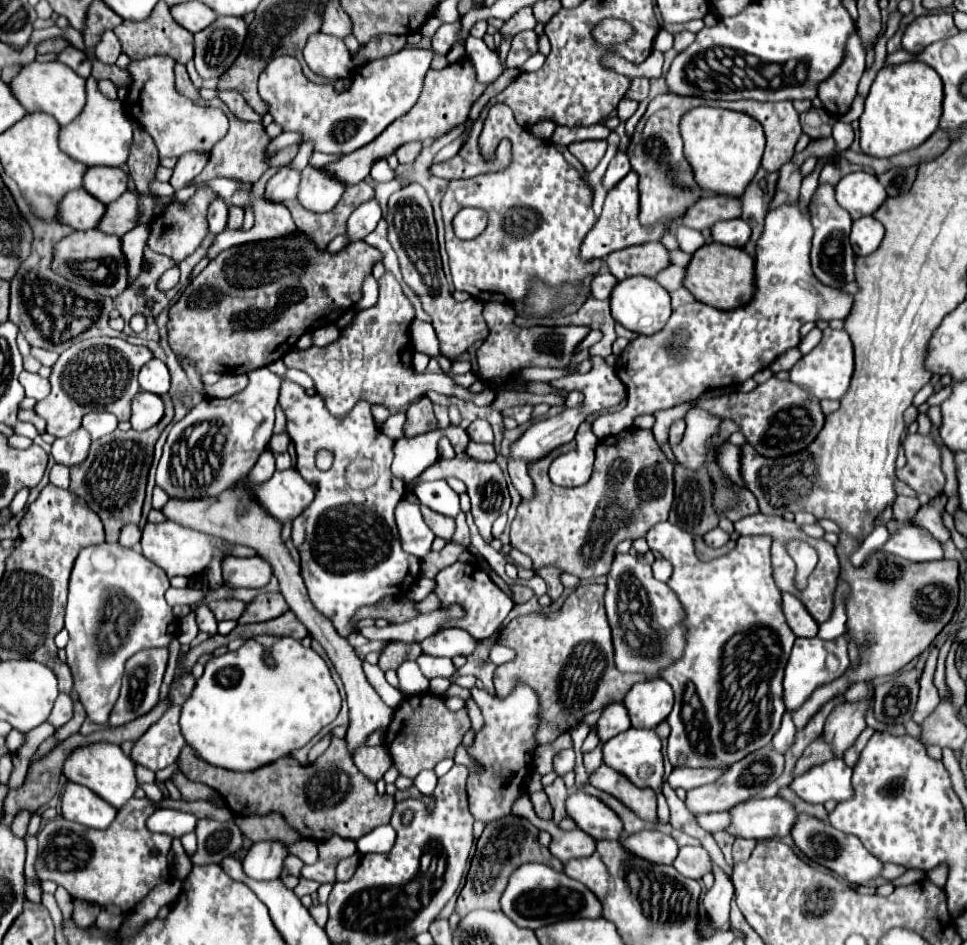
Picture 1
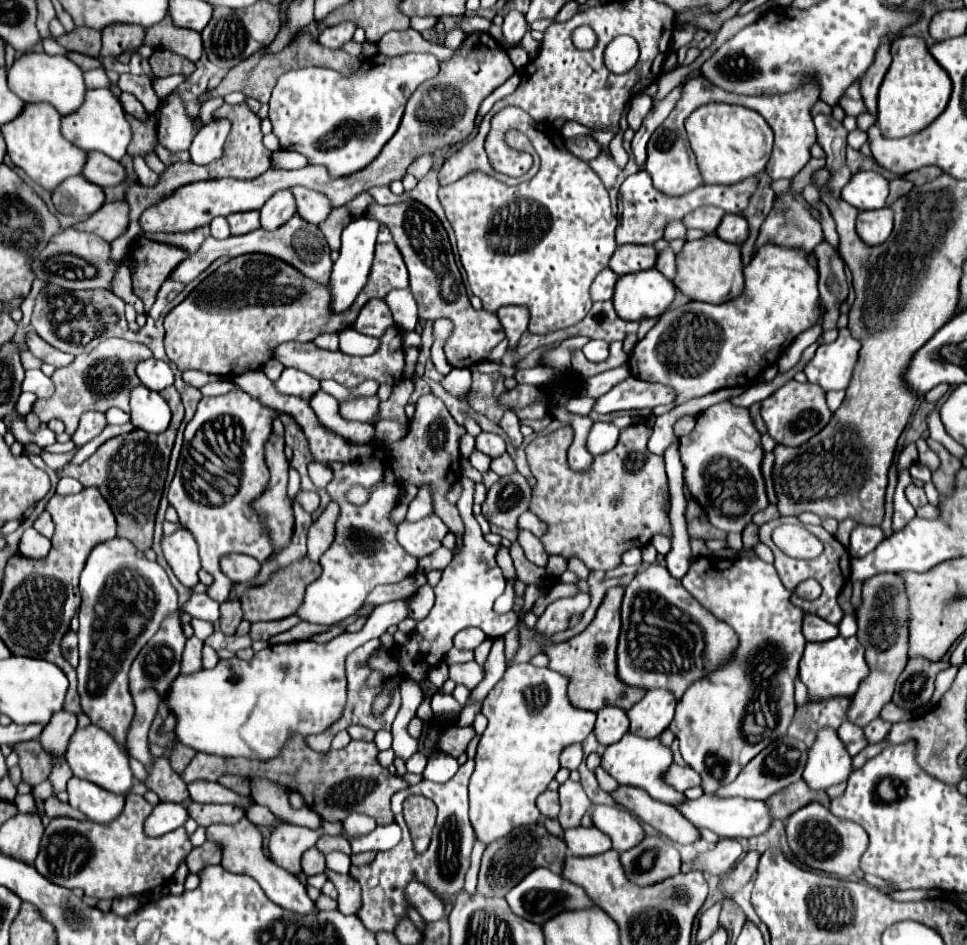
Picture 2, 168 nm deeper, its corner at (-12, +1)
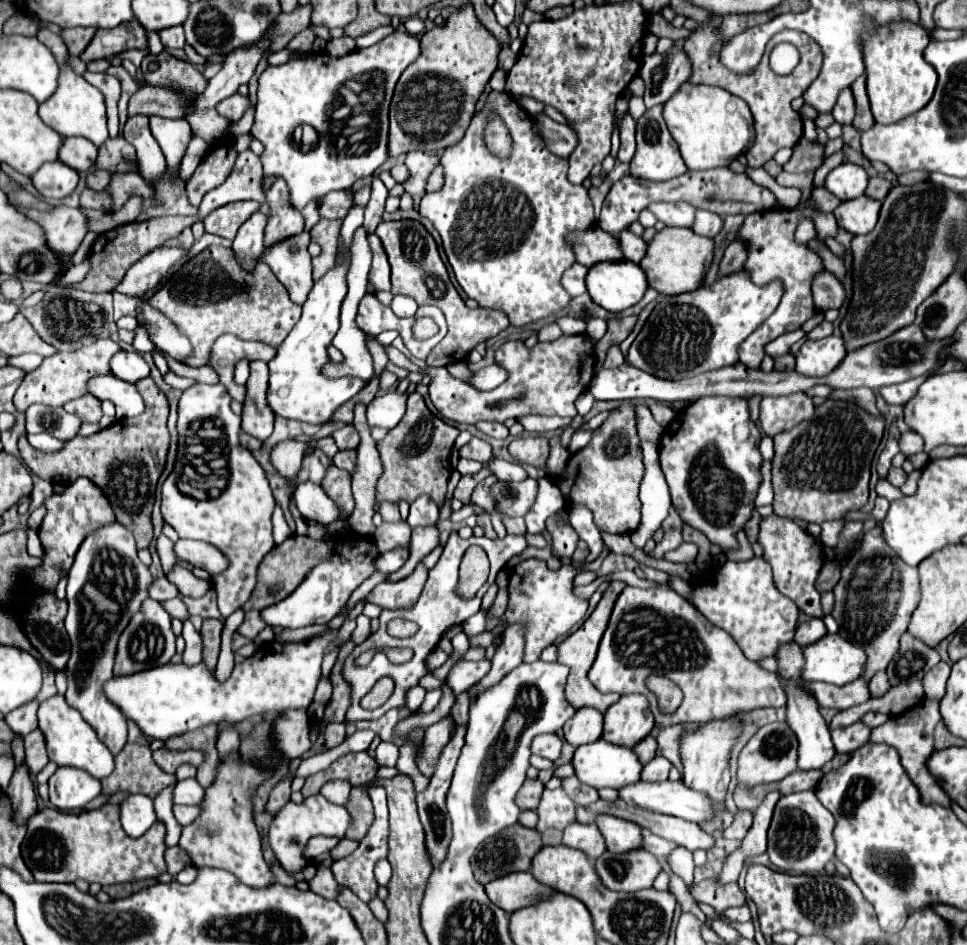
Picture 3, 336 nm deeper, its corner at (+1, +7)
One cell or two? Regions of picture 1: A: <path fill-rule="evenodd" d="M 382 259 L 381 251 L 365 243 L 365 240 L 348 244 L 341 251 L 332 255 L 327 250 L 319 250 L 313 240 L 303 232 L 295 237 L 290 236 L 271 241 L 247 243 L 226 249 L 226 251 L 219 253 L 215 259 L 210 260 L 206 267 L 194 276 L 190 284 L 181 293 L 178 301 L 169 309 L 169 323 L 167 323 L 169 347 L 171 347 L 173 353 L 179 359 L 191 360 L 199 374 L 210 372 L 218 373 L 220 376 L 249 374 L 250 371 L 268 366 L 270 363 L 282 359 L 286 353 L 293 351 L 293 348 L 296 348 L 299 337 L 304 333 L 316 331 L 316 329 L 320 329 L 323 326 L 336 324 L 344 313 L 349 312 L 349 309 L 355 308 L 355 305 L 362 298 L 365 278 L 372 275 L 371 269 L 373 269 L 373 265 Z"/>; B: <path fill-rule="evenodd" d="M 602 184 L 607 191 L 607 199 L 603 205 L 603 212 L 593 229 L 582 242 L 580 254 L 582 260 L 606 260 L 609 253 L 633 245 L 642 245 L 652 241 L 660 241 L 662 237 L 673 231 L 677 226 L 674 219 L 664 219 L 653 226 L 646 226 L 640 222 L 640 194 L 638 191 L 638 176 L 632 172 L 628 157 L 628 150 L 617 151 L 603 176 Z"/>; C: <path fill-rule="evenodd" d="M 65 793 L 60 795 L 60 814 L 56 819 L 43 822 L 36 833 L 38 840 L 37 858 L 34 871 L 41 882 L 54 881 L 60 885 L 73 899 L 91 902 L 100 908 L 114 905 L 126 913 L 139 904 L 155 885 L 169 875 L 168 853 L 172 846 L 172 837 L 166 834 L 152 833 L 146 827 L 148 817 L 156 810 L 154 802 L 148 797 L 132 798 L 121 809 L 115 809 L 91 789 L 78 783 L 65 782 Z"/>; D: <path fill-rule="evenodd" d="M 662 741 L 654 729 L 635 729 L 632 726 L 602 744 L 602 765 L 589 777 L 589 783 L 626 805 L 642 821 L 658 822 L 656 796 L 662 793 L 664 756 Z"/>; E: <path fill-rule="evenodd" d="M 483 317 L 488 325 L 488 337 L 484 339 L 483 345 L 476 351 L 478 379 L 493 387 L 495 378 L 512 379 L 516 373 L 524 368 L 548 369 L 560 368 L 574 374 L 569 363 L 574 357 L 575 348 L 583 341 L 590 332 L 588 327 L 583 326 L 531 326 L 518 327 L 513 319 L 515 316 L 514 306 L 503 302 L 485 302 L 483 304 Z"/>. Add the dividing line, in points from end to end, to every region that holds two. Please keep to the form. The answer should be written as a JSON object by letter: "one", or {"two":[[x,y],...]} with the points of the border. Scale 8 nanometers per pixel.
{"A":"one","B":{"two":[[631,172],[619,182],[607,192]]},"C":{"two":[[118,810],[112,822],[104,829],[90,828],[59,815]]},"D":{"two":[[602,764],[606,764],[620,772],[640,788],[649,788],[656,795]]},"E":"one"}

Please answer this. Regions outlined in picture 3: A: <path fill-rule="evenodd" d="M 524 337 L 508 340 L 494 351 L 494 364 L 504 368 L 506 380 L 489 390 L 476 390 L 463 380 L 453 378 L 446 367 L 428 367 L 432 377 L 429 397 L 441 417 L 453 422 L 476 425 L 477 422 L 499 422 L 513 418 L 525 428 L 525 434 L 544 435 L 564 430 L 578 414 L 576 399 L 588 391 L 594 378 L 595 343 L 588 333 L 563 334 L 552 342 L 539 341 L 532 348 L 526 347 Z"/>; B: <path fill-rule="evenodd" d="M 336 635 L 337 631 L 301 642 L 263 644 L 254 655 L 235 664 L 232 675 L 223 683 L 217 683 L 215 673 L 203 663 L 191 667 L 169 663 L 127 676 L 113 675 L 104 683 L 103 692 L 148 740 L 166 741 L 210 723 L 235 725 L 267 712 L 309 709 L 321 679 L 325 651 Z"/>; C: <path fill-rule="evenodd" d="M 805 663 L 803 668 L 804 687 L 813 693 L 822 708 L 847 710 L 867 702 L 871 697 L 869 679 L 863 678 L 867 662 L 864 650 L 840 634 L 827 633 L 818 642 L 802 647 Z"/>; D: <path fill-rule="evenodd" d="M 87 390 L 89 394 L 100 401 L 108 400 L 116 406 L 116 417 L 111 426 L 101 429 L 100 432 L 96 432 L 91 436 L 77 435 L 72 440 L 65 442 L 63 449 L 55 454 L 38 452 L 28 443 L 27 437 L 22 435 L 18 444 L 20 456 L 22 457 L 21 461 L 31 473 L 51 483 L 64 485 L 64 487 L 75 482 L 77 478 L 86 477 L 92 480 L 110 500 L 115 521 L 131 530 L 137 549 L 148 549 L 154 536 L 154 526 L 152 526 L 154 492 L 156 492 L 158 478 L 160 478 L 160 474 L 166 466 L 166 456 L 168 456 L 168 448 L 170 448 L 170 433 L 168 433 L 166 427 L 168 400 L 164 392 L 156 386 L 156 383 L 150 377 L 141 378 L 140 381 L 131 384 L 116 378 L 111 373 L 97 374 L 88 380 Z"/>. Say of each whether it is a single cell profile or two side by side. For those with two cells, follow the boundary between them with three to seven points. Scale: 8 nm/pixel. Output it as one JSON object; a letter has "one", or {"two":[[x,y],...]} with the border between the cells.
{"A":{"two":[[571,417],[530,414],[520,417],[517,421]]},"B":"one","C":{"two":[[862,677],[858,677],[843,685],[834,685],[824,681],[803,681]]},"D":{"two":[[135,384],[137,391],[142,396],[144,409],[134,416],[114,420]]}}

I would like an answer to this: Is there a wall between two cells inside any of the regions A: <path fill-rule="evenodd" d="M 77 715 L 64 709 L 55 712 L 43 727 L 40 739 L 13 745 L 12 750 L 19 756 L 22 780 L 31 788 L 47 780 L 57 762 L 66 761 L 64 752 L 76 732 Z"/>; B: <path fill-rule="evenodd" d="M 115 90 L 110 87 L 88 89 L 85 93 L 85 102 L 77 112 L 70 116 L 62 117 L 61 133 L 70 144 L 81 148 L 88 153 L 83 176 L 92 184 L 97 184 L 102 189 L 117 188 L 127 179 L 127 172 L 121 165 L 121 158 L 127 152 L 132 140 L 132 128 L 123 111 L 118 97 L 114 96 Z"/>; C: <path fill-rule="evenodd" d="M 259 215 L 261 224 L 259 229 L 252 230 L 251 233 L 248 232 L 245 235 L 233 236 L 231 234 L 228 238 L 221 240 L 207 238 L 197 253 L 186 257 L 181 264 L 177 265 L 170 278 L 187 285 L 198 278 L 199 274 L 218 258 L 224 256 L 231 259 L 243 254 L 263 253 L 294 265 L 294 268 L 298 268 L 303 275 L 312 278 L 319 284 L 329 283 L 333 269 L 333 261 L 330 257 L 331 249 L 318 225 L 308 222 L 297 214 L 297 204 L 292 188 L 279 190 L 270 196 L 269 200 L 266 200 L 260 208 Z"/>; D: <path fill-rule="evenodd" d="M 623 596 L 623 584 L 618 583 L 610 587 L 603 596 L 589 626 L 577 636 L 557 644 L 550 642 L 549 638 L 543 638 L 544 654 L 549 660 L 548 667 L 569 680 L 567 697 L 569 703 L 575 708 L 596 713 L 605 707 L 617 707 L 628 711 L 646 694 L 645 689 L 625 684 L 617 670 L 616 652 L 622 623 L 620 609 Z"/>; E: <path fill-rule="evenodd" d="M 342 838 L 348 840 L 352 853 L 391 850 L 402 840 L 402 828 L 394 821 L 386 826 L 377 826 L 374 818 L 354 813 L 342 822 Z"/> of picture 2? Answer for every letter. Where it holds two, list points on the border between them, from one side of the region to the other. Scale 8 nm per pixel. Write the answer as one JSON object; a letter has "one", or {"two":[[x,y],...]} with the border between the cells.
{"A":{"two":[[40,739],[40,743],[50,752],[56,756],[63,755]]},"B":{"two":[[88,153],[90,151],[97,151],[119,161]]},"C":{"two":[[296,213],[277,227],[272,229],[261,227]]},"D":"one","E":{"two":[[376,825],[367,834],[354,839],[350,843]]}}

